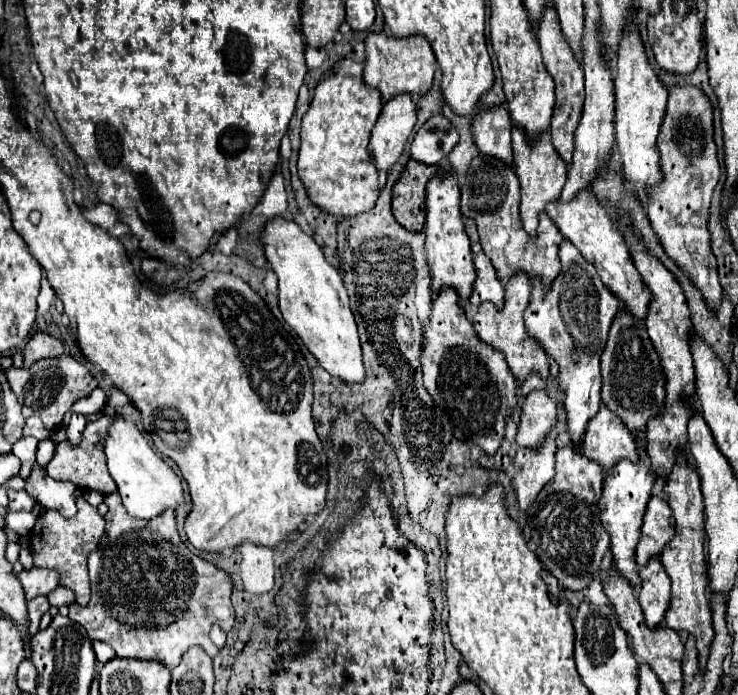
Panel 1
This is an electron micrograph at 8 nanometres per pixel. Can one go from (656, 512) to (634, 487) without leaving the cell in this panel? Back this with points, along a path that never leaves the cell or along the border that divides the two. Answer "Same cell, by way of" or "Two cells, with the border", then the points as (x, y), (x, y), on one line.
Two cells, with the border (640, 568), (636, 564), (635, 553), (640, 541), (644, 514), (648, 502), (653, 496)

